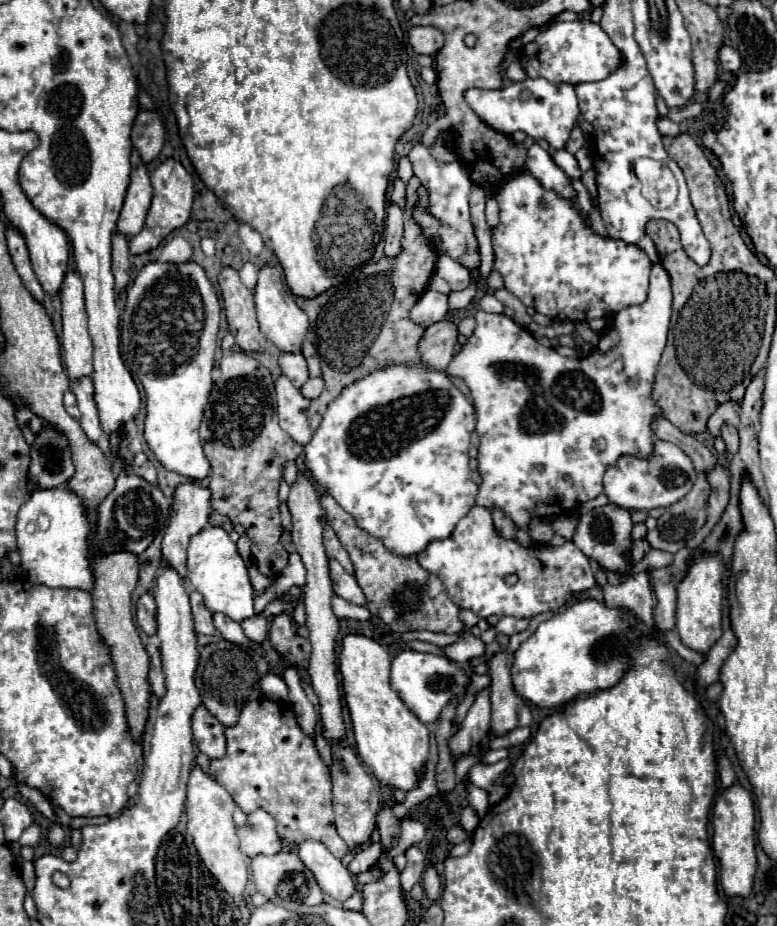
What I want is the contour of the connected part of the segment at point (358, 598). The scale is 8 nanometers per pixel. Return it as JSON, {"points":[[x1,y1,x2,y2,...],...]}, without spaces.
{"points":[[330,559,330,579,332,579,332,587,334,587,336,595,340,595,342,599,346,599,354,605,364,605,364,593,358,585,356,577,346,573,344,567,336,559]]}

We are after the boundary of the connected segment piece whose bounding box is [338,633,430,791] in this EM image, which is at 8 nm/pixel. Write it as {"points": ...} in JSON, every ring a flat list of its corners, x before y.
{"points":[[348,633,342,639,338,657,344,699,352,717,356,751,374,777,392,789,410,791,418,785,416,771,426,763,430,751,430,733,424,723,390,689,390,653,374,639]]}

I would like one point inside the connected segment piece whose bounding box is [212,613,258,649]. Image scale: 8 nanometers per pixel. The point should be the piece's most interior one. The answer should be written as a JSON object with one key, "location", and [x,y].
{"location":[227,629]}

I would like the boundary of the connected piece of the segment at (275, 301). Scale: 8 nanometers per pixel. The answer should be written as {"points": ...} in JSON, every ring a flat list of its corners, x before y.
{"points":[[264,265,258,271,258,283,254,289,254,301,256,301,256,311,258,311,258,323,260,331,266,335,270,343,274,343,280,351,290,351,296,353,302,349,302,341,308,329,308,317,306,313,296,305,294,295,284,283,282,269,276,265]]}

